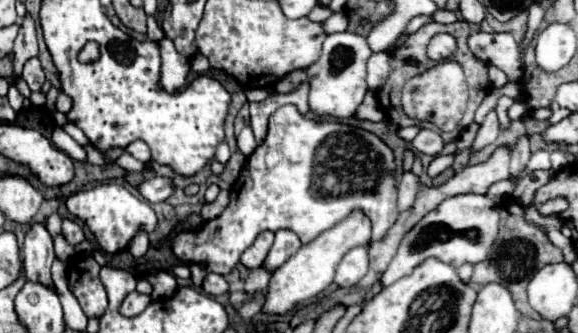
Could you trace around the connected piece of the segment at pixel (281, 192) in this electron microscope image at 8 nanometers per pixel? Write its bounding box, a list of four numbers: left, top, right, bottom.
[173,106,399,286]

